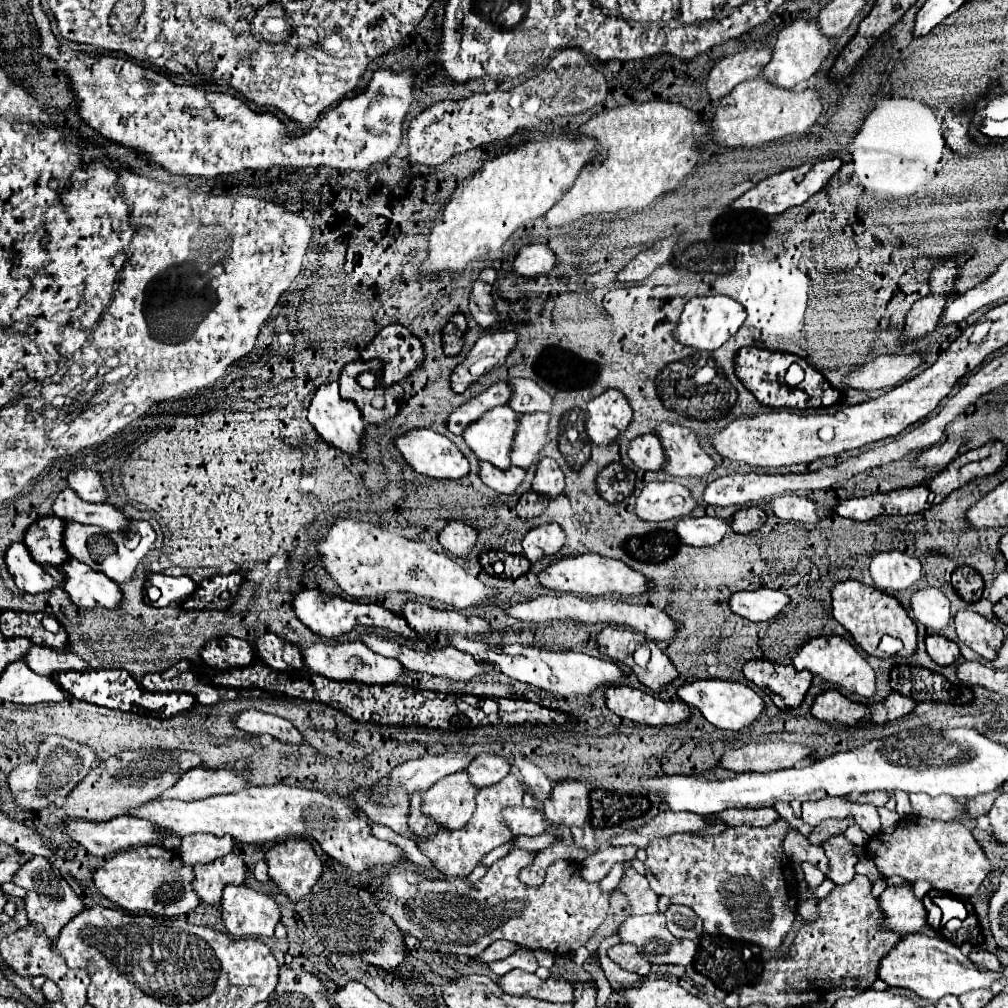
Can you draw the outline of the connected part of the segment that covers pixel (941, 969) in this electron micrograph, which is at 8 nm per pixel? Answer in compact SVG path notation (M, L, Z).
M912 933L902 937L900 945L880 961L880 979L886 981L890 987L904 987L920 995L928 1001L938 1001L944 995L962 995L972 989L990 989L994 981L1004 981L1002 973L994 973L974 965L966 955L962 955L960 947L940 939L936 935Z

